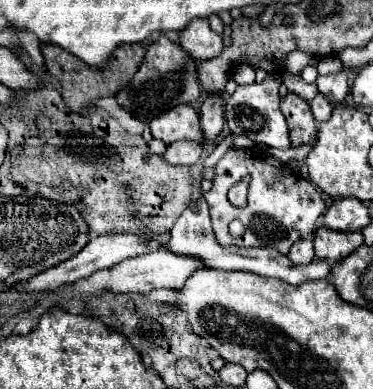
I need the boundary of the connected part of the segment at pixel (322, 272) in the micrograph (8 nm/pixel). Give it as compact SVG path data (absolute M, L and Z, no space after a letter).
M196 199L190 203L190 207L178 217L174 227L170 229L170 241L166 243L166 249L176 255L186 255L200 259L206 267L212 269L236 269L236 271L250 271L262 277L278 277L290 285L300 285L306 281L326 279L330 273L330 265L322 261L312 261L310 265L294 265L286 255L274 249L244 249L244 247L222 247L212 231L210 215L208 215L208 203L204 199Z

